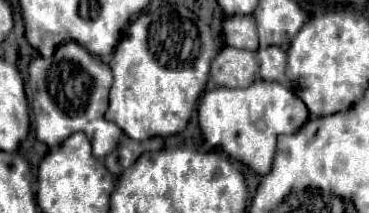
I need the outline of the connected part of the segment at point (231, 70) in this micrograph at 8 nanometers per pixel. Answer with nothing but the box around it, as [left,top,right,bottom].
[210,47,258,87]

